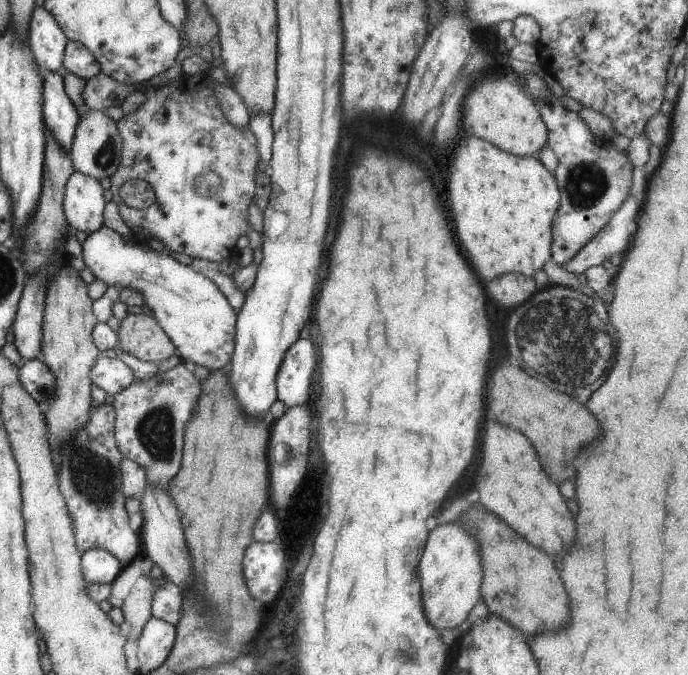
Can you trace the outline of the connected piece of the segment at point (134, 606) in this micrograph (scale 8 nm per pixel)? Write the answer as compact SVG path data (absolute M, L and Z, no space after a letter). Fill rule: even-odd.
M140 575L120 607L123 612L123 623L118 626L119 633L125 641L137 641L143 626L150 620L152 595L157 586L150 582L149 576Z

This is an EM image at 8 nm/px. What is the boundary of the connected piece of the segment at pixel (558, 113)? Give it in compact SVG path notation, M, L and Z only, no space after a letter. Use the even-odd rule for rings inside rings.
M553 95L543 97L536 104L536 108L546 127L546 144L557 159L553 178L558 187L560 200L552 222L551 259L561 267L571 261L571 258L600 232L618 210L630 190L633 167L625 151L618 150L610 141L594 138L578 113L565 110L558 98Z

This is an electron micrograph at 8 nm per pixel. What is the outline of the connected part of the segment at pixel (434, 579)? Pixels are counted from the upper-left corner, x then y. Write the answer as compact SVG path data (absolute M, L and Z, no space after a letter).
M459 522L433 528L419 558L422 610L429 625L437 632L460 626L480 600L482 577L478 543L471 533Z

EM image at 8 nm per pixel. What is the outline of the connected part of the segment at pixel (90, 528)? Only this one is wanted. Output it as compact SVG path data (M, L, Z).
M99 404L90 411L89 419L86 420L86 426L77 431L70 442L62 443L60 453L60 470L58 476L58 486L61 490L61 497L64 499L67 515L70 517L74 546L77 553L81 556L91 548L105 550L111 554L117 561L125 567L129 565L137 556L141 554L140 538L138 532L133 532L129 528L129 516L124 508L126 497L122 492L122 475L119 469L122 460L114 438L114 411L109 404Z

